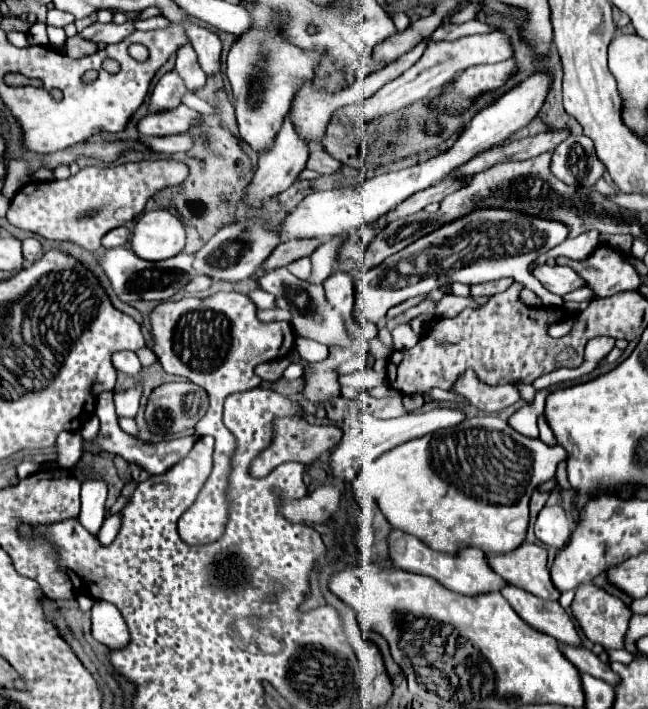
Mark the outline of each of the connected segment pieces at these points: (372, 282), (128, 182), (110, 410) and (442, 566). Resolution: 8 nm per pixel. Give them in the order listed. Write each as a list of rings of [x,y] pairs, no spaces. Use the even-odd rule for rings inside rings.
[[[483,207],[479,211],[469,211],[463,219],[455,219],[453,223],[445,223],[433,233],[423,235],[415,243],[407,245],[403,251],[387,257],[381,265],[363,271],[355,281],[355,315],[363,323],[377,323],[385,317],[385,313],[415,295],[431,293],[433,289],[441,289],[449,283],[483,283],[501,277],[513,277],[523,287],[533,289],[543,305],[563,307],[563,299],[543,289],[539,281],[531,281],[527,267],[541,253],[553,249],[555,245],[567,239],[569,231],[563,223],[553,223],[553,219],[535,219],[535,215],[523,215],[519,211],[505,209],[489,209]],[[405,259],[411,259],[411,269],[405,267]]]
[[[147,159],[123,165],[89,165],[61,181],[41,181],[19,189],[7,211],[7,221],[19,229],[37,233],[53,241],[73,241],[97,251],[101,237],[115,227],[127,225],[161,189],[181,185],[189,167],[175,159]]]
[[[103,392],[98,395],[95,414],[101,419],[101,431],[99,431],[99,437],[97,437],[95,443],[87,443],[87,441],[85,441],[85,451],[89,451],[89,453],[107,451],[107,453],[113,453],[113,455],[121,455],[121,457],[125,457],[125,461],[137,463],[137,465],[141,465],[143,469],[147,469],[151,475],[161,475],[161,473],[169,471],[175,463],[179,463],[181,459],[185,459],[185,457],[189,455],[189,451],[193,449],[193,445],[195,445],[197,441],[197,437],[191,435],[181,437],[181,439],[171,439],[171,441],[147,443],[147,441],[141,441],[141,439],[125,433],[125,431],[119,427],[119,421],[117,421],[117,417],[115,417],[113,392]]]
[[[393,529],[391,535],[389,535],[389,551],[391,551],[391,559],[393,559],[395,567],[405,569],[409,573],[419,573],[419,575],[433,577],[435,581],[439,581],[449,591],[465,595],[465,597],[479,597],[483,593],[501,591],[501,587],[509,585],[503,577],[499,577],[495,571],[491,571],[483,551],[479,551],[475,547],[463,549],[463,551],[459,551],[459,555],[451,557],[447,553],[433,551],[431,547],[427,547],[423,541],[415,539],[413,535],[407,535],[399,529]]]

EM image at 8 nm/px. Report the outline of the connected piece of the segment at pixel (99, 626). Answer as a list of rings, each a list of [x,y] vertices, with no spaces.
[[[95,601],[91,609],[91,623],[93,637],[111,649],[121,649],[123,643],[129,641],[127,625],[121,613],[107,601]]]

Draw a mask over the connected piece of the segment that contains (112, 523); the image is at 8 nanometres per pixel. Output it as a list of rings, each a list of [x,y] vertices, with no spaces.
[[[121,513],[107,515],[107,517],[105,517],[105,521],[103,521],[103,525],[101,525],[101,529],[99,529],[99,533],[97,533],[99,541],[101,541],[101,543],[105,543],[105,545],[107,545],[107,543],[111,543],[111,541],[117,537],[119,527],[121,527]]]

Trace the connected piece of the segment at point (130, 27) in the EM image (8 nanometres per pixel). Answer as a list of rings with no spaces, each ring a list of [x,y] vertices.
[[[127,21],[123,25],[117,25],[117,23],[93,23],[87,29],[83,29],[79,35],[83,39],[93,41],[93,43],[109,45],[109,43],[119,43],[121,39],[129,37],[133,31],[135,31],[133,21]]]

